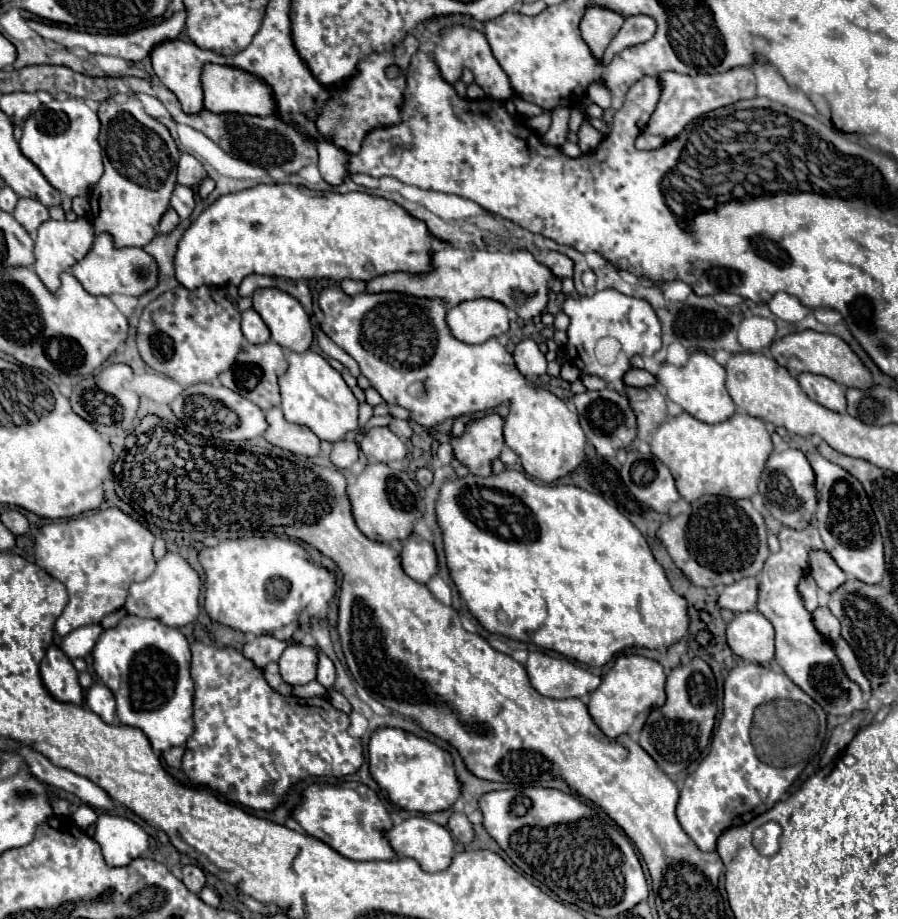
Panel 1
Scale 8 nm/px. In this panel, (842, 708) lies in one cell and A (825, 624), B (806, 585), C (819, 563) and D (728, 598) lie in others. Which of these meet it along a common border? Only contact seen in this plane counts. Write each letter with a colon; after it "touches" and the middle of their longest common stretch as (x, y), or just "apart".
A: touches (818, 631)
B: touches (800, 594)
C: touches (809, 557)
D: touches (757, 593)

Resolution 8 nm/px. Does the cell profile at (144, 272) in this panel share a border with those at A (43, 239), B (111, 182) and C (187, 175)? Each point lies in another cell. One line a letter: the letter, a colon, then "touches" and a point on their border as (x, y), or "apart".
A: touches (85, 255)
B: touches (114, 244)
C: apart

